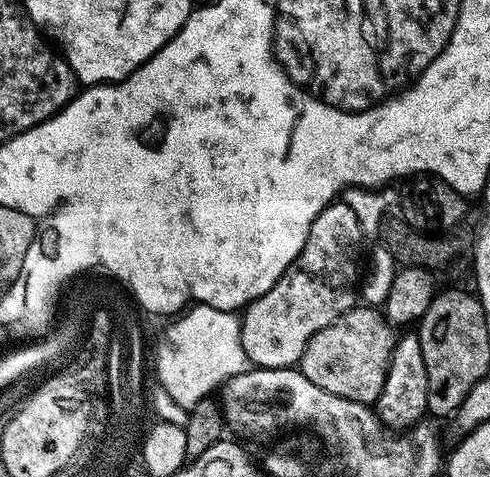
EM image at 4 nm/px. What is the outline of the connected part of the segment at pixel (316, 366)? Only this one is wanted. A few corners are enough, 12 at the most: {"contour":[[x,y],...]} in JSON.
{"contour":[[357,305],[306,345],[298,369],[326,393],[375,404],[393,328]]}

